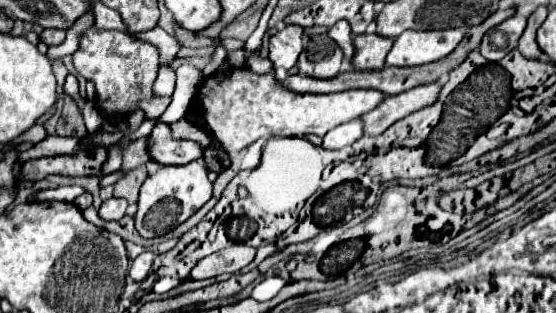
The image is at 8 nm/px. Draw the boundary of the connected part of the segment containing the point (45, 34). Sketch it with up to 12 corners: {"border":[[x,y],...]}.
{"border":[[42,30],[39,38],[46,46],[62,44],[64,30]]}

